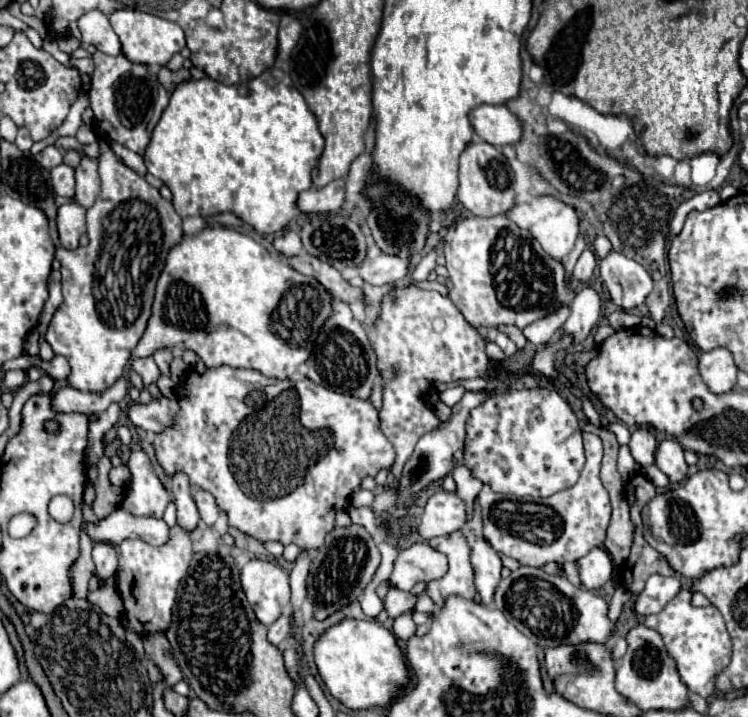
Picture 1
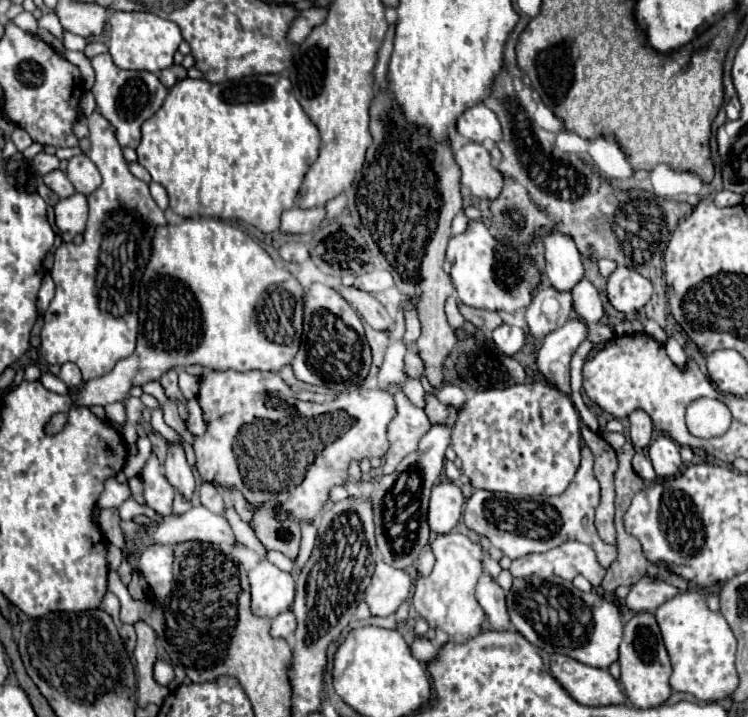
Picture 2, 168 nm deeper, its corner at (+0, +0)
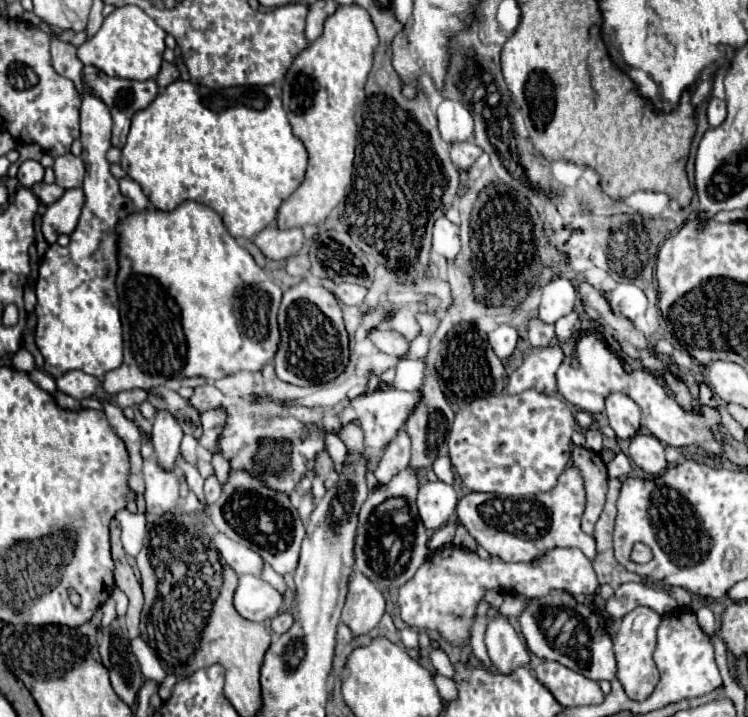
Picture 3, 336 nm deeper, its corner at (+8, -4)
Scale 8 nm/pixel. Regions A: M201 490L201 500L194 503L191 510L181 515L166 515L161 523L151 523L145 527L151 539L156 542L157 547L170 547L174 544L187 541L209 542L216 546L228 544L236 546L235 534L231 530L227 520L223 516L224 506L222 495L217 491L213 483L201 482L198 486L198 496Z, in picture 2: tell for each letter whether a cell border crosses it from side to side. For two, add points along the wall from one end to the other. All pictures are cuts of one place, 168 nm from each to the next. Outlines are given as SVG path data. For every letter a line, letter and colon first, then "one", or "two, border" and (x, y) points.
A: two, border (197, 503), (210, 511), (221, 514)

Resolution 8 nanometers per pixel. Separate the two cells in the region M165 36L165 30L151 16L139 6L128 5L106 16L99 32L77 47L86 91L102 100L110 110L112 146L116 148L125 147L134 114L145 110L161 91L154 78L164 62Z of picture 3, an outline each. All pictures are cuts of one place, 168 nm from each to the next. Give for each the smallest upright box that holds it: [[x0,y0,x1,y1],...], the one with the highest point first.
[[76,6,165,81],[82,64,161,149]]

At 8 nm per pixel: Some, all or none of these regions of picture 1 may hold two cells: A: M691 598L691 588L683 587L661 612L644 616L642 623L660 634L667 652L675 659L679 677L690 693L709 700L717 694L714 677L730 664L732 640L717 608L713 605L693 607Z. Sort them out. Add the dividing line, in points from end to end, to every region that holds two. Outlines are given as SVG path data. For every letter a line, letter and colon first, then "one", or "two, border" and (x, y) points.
A: one

